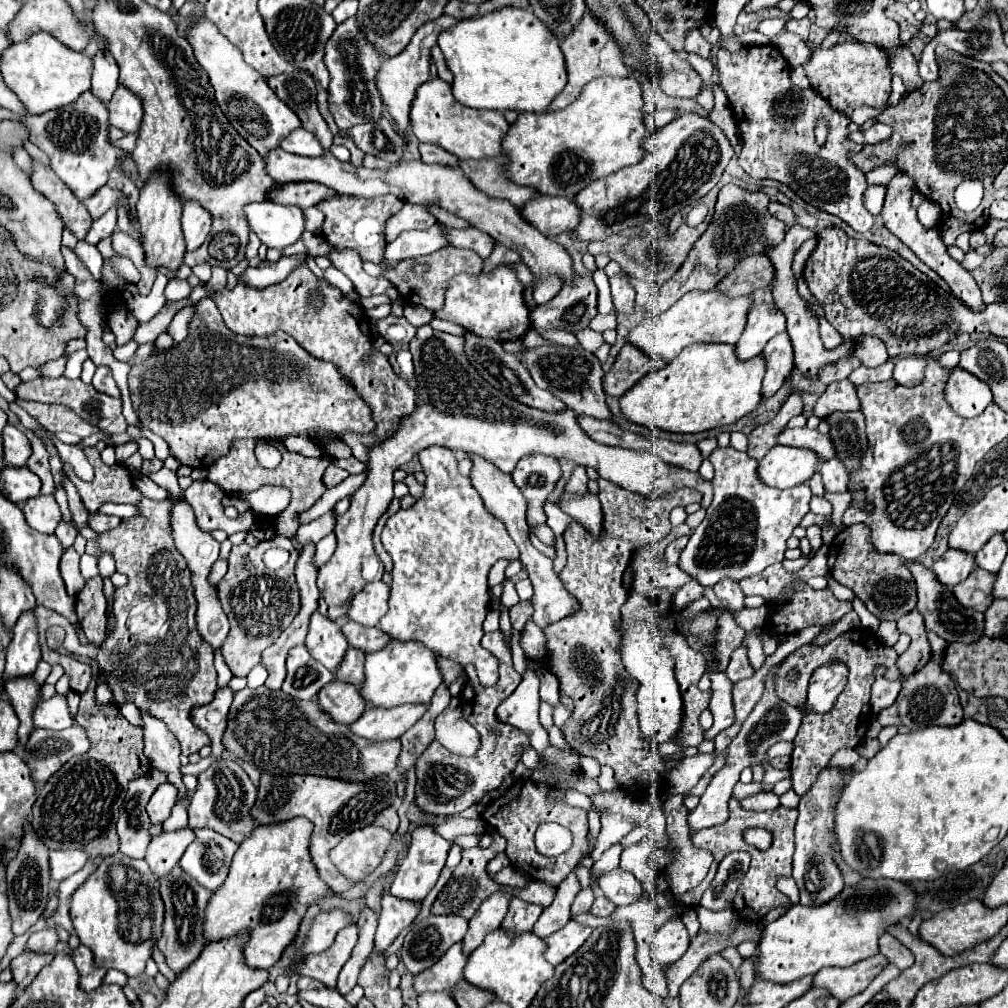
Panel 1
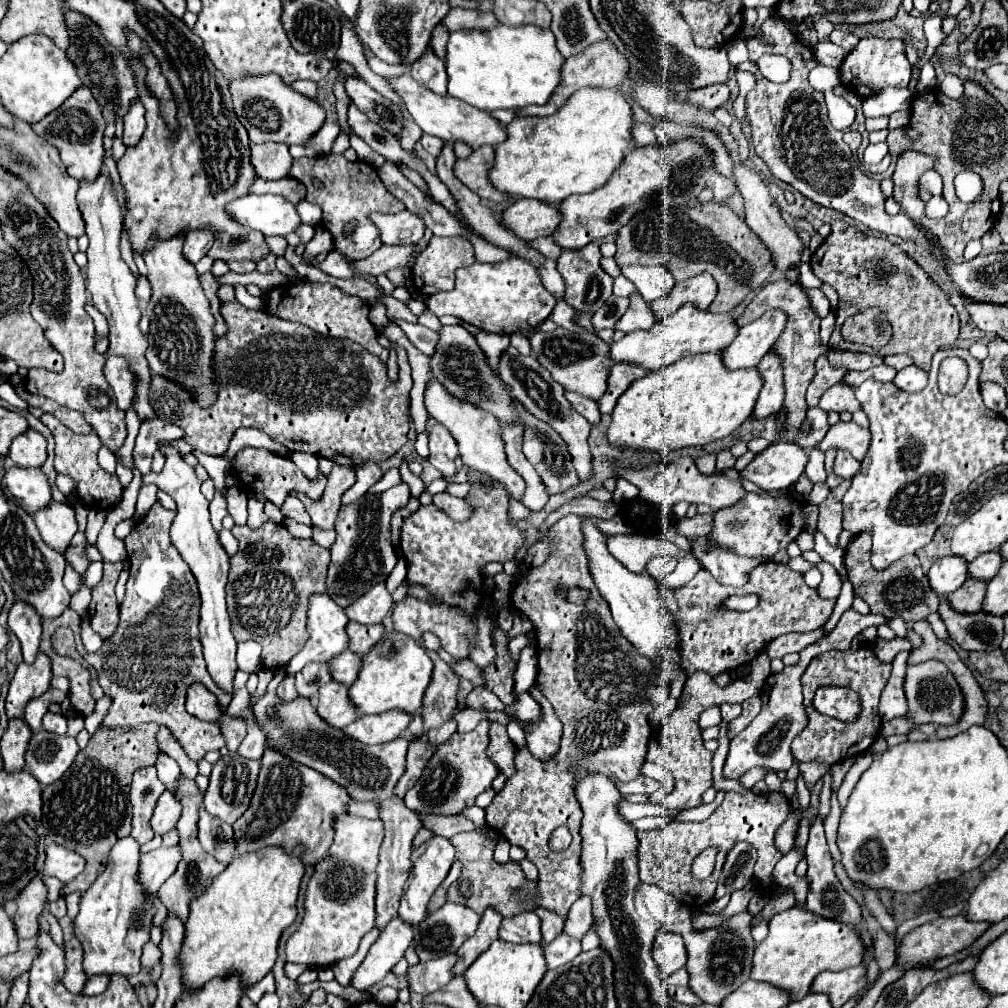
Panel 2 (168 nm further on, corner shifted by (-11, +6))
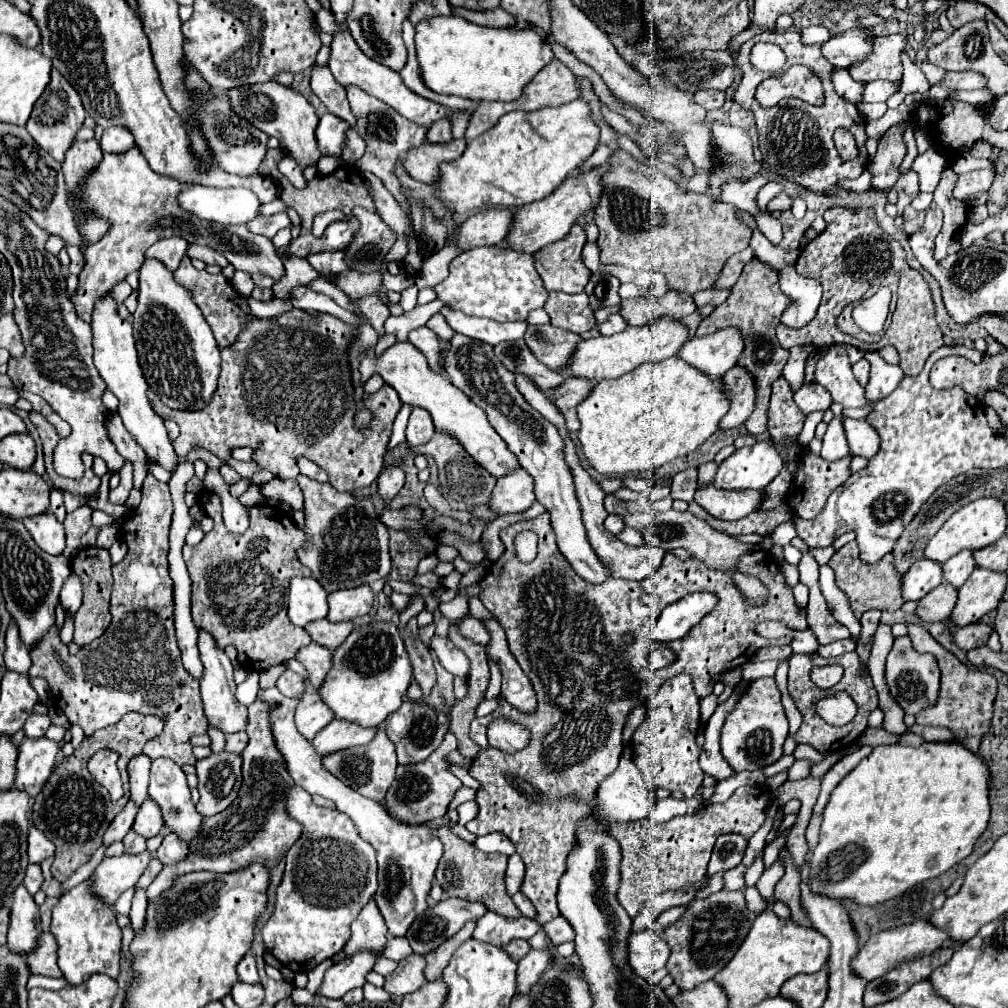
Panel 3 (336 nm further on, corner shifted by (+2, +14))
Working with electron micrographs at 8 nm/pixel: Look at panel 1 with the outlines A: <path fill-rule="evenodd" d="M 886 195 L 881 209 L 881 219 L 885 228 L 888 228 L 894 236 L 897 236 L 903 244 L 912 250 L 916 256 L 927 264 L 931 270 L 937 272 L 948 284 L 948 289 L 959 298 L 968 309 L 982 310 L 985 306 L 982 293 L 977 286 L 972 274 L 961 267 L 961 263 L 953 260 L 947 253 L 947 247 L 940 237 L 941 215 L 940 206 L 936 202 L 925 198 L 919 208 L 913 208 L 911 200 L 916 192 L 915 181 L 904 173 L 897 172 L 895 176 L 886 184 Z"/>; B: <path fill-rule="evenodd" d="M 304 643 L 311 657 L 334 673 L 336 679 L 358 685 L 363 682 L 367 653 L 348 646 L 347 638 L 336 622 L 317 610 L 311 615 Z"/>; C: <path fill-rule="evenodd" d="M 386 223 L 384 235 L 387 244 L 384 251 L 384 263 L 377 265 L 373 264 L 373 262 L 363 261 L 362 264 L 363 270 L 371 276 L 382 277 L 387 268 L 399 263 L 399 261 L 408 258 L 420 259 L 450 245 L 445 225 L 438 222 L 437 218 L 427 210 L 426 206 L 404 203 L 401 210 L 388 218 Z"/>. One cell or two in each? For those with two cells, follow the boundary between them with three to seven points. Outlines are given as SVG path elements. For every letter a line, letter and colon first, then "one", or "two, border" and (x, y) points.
A: two, border (917, 209), (917, 218), (925, 227), (935, 227), (938, 229)
B: two, border (350, 647), (343, 655), (335, 673)
C: two, border (437, 222), (429, 228), (402, 231), (387, 243)

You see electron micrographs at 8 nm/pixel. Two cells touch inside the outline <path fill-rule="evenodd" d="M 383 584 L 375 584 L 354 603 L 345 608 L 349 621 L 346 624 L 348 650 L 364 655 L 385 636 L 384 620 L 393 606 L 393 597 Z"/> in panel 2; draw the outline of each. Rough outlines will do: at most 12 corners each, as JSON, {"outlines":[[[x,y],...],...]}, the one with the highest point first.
{"outlines":[[[375,584],[345,608],[349,621],[381,624],[393,606],[383,584]],[[346,624],[348,650],[364,655],[385,636],[381,624]]]}

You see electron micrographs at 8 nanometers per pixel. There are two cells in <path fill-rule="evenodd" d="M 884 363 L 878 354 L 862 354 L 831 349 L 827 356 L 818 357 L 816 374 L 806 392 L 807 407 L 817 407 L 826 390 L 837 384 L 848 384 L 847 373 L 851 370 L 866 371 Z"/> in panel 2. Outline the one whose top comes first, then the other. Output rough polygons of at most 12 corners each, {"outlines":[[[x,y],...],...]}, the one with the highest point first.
{"outlines":[[[831,349],[827,359],[848,371],[866,371],[884,363],[878,354]],[[818,357],[806,392],[807,407],[817,407],[826,390],[848,384],[846,367]]]}

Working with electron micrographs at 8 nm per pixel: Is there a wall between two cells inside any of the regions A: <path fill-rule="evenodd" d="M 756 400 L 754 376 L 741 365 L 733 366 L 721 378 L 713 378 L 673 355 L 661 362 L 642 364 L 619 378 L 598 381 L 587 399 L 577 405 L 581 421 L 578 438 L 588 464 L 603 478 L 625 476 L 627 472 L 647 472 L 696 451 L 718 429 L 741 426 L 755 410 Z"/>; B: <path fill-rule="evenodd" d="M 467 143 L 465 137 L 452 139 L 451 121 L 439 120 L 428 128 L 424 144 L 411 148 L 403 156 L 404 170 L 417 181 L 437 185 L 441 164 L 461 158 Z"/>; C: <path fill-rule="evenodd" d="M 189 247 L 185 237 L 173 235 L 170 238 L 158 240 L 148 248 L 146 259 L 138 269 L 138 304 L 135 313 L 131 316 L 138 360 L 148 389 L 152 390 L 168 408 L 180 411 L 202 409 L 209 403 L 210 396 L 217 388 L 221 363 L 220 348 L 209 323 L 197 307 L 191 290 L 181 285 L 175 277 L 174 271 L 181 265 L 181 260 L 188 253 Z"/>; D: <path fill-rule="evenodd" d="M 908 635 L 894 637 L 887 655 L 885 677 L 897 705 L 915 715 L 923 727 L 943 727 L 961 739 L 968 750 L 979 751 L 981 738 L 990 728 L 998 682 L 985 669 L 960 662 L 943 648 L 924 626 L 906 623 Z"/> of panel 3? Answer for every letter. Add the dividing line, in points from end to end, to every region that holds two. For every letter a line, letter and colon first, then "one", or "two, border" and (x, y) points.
A: two, border (723, 377), (725, 392), (730, 402), (728, 409), (718, 423), (719, 428)
B: two, border (452, 139), (446, 143), (425, 141)
C: two, border (146, 259), (158, 259), (174, 270)
D: two, border (908, 635), (911, 645), (917, 651), (929, 652), (939, 668), (936, 701), (915, 715)

